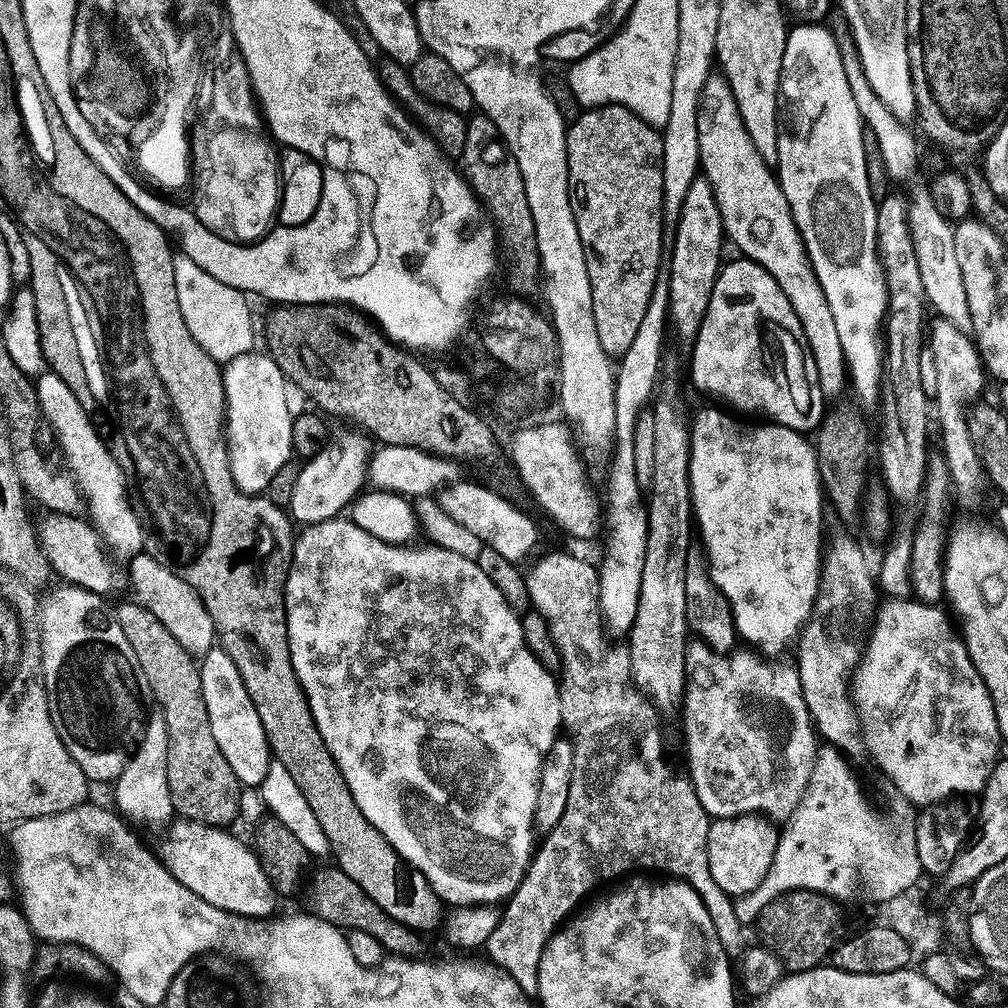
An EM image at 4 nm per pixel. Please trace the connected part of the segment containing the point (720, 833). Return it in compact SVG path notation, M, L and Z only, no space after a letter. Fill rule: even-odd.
M739 816L733 820L713 819L708 853L710 854L710 874L718 882L718 890L733 898L743 898L754 894L770 874L774 866L776 851L780 845L781 833L775 832L773 825L760 816Z

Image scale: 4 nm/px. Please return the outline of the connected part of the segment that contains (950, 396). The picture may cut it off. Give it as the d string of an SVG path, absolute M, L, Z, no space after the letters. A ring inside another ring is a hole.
M941 318L935 322L937 324L930 328L930 349L938 370L938 396L934 399L934 412L940 415L940 440L944 443L942 455L950 470L955 497L966 507L976 508L984 500L986 477L974 450L974 438L970 438L968 418L979 401L976 399L984 392L986 369L975 343L965 329Z

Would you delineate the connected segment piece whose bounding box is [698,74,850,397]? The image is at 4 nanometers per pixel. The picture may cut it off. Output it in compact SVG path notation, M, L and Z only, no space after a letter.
M713 74L701 96L700 113L698 114L698 142L701 146L700 167L703 179L710 182L714 190L714 198L718 202L718 210L722 214L724 230L729 241L732 240L741 248L747 259L764 267L778 282L778 286L786 294L794 314L798 316L804 331L803 341L810 353L811 363L814 365L814 376L818 381L818 392L821 397L840 396L849 385L847 364L844 361L842 342L838 338L838 326L834 323L834 314L826 302L826 294L822 286L812 273L812 266L808 262L808 251L800 237L798 226L792 217L790 206L786 202L786 194L782 194L779 179L773 169L759 156L751 141L750 134L743 124L742 114L739 113L738 102L731 92L723 75Z

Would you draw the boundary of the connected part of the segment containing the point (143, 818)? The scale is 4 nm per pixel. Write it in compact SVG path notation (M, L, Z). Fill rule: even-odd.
M149 715L148 729L144 731L143 740L135 749L134 755L128 761L126 770L120 775L120 779L115 781L117 804L115 807L118 809L119 815L133 825L149 824L152 828L160 828L163 824L166 826L173 821L174 809L168 786L168 742L168 727L164 715Z

